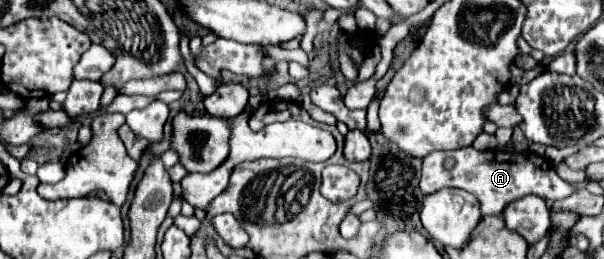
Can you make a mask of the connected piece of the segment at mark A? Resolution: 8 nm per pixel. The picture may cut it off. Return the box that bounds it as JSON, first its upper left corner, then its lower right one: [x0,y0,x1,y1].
[421,147,575,215]

